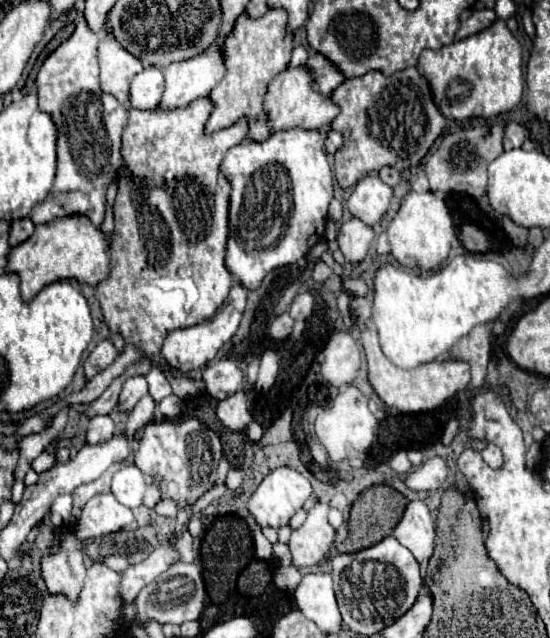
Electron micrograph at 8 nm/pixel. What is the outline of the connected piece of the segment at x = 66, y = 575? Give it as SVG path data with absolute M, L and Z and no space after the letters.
M73 532L65 534L59 542L59 552L41 560L43 580L51 594L63 594L71 602L77 602L85 580L85 558L81 542L73 538Z

